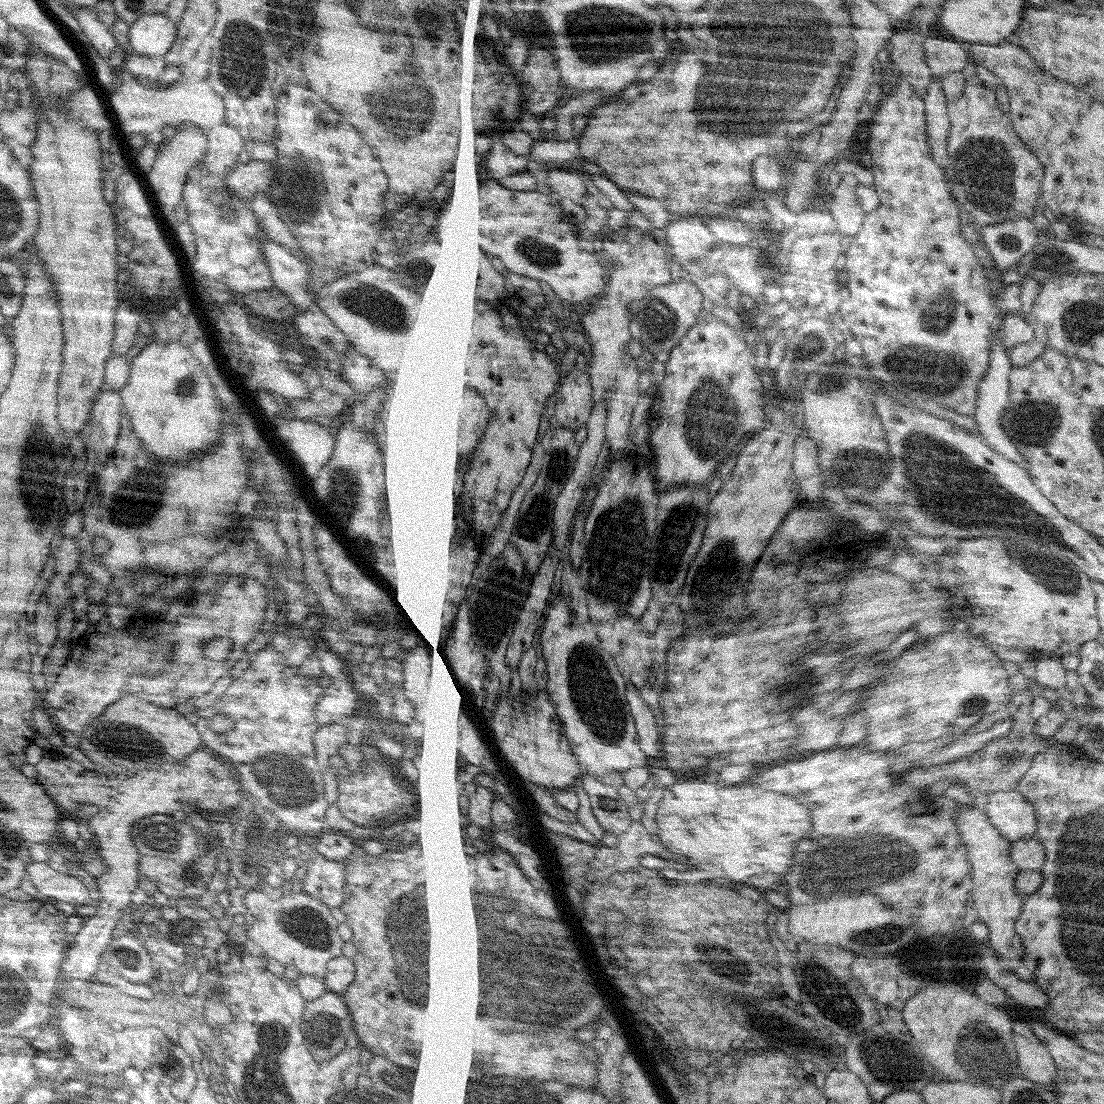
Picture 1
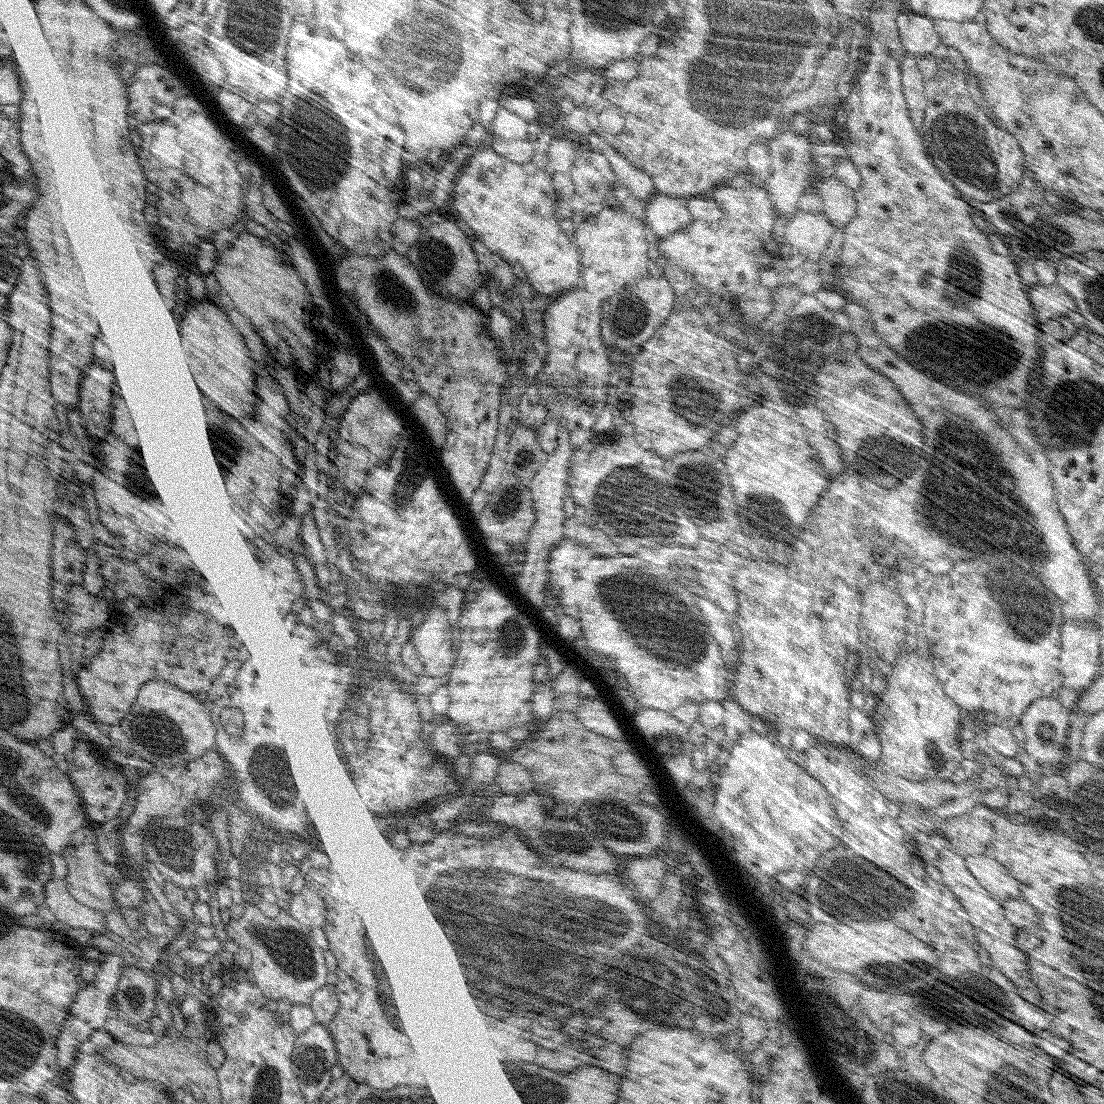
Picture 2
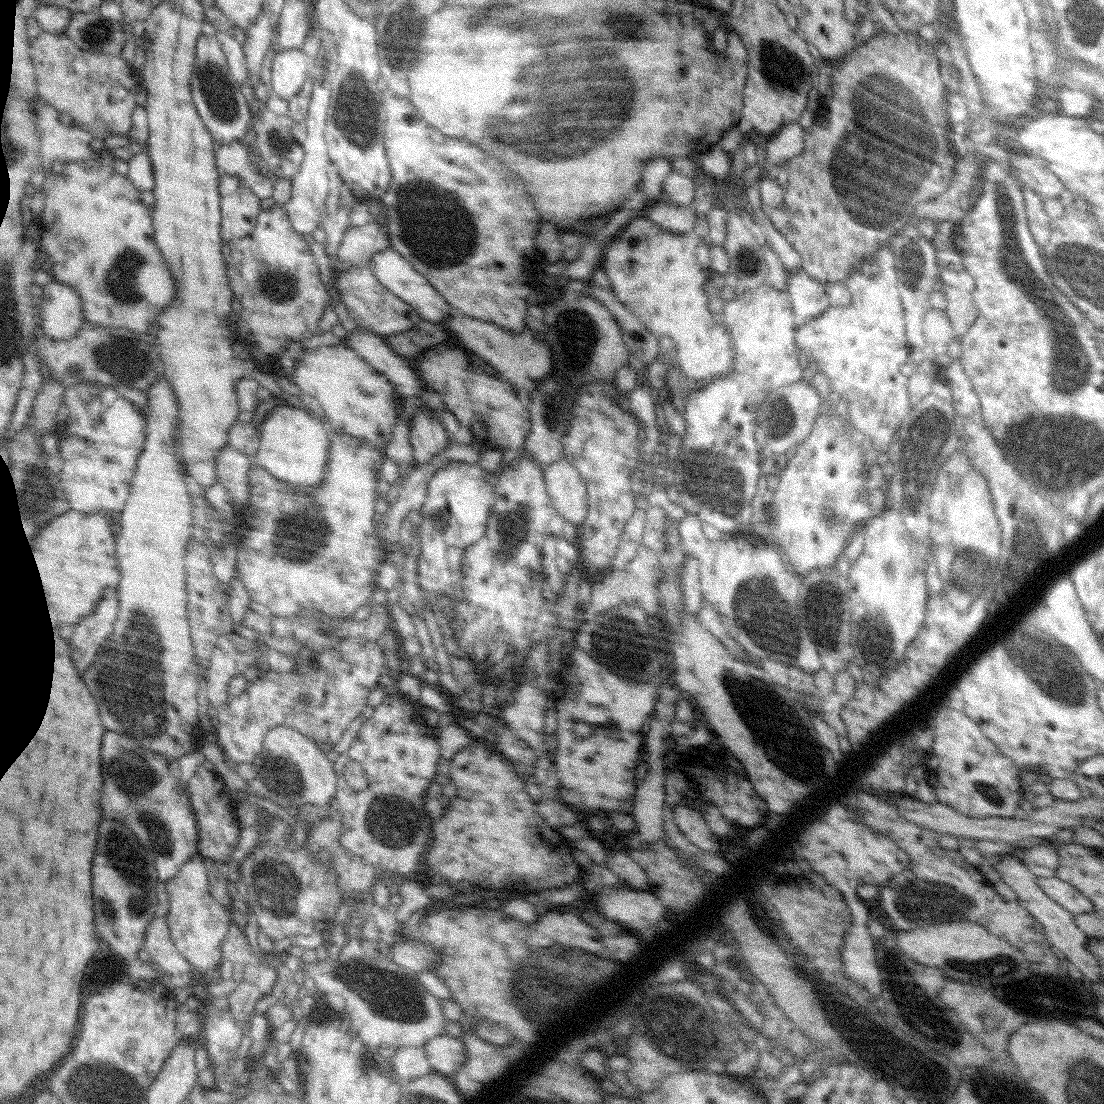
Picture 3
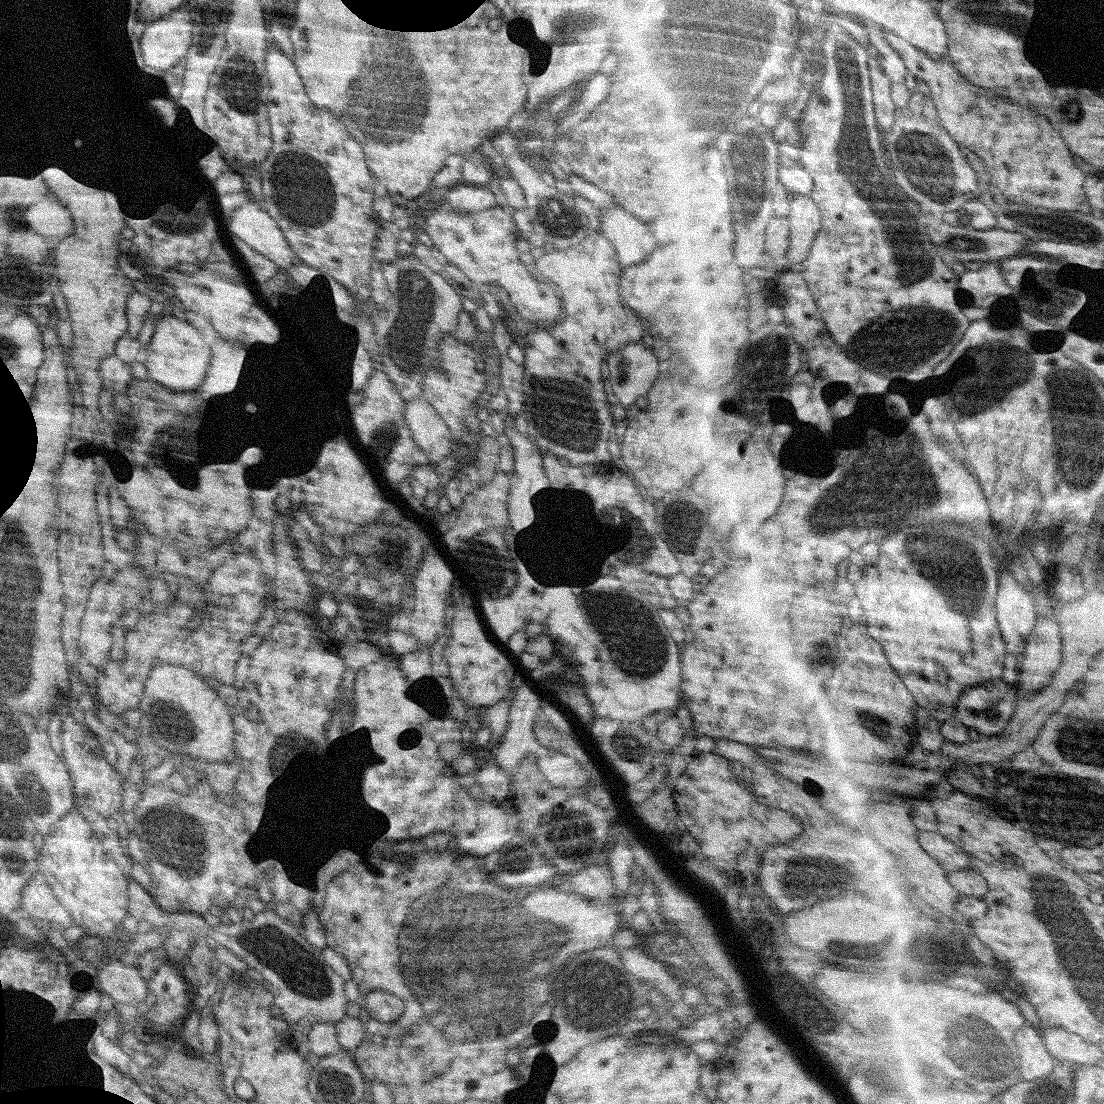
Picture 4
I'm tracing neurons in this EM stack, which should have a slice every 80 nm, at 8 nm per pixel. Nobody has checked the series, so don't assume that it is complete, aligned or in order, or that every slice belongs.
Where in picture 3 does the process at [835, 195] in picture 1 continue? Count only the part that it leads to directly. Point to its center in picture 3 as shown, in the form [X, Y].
[962, 311]

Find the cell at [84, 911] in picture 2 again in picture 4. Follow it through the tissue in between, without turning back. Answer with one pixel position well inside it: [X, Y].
[38, 899]

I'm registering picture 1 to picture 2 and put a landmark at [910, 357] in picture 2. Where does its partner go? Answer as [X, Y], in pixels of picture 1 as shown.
[886, 374]

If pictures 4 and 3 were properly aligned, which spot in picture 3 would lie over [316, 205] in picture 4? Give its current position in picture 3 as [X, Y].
[454, 242]

